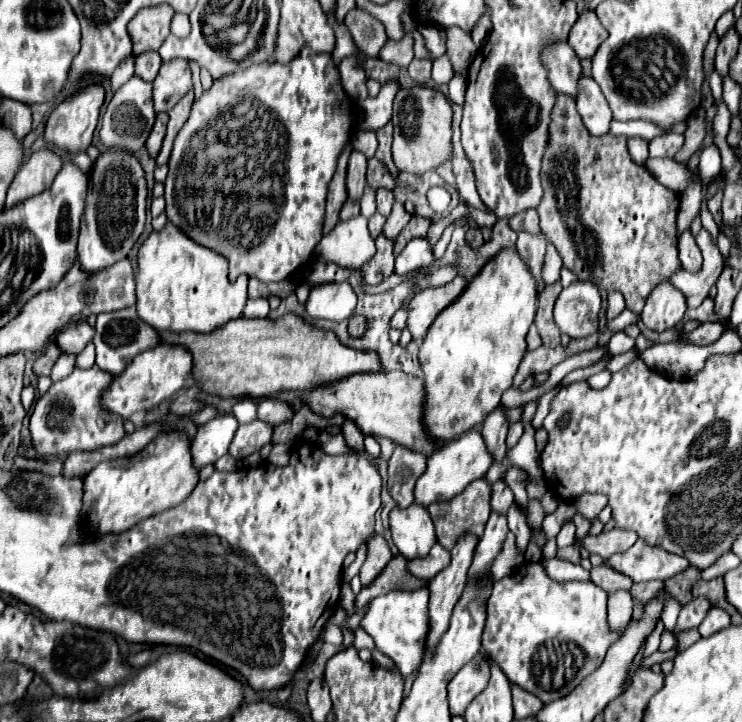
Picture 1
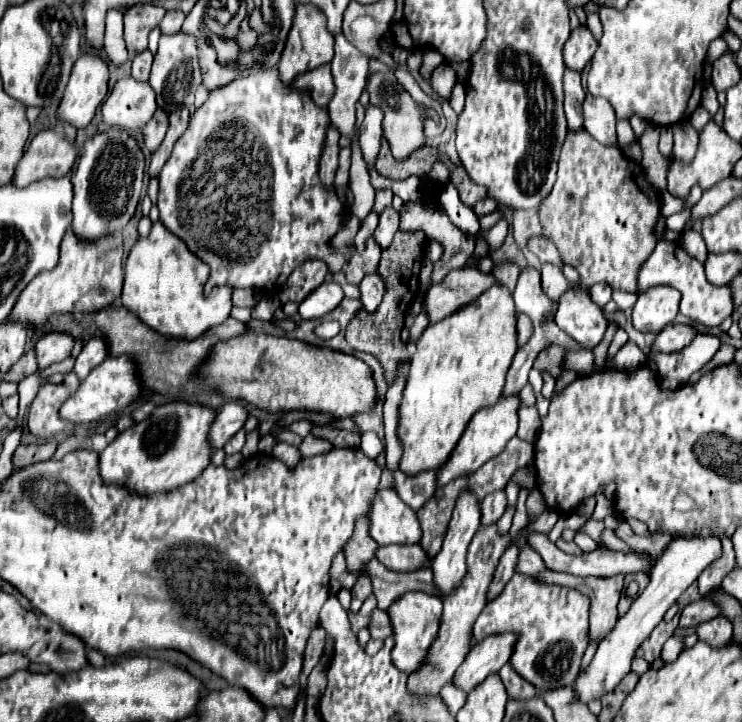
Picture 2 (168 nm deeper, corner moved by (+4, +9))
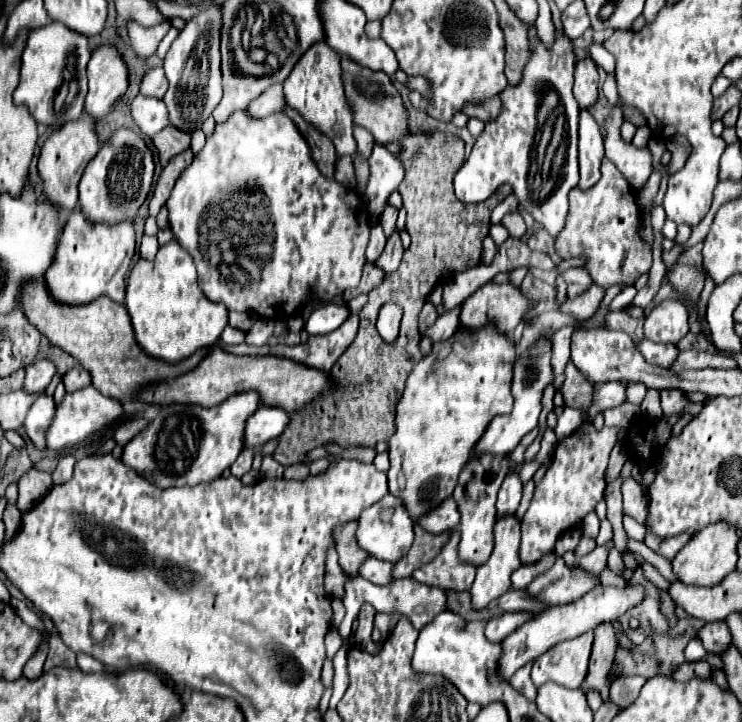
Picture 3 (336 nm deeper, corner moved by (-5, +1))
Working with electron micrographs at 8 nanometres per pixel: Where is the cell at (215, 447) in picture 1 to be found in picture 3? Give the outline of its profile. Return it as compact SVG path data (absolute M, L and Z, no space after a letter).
M261 405L251 419L247 421L245 429L245 447L249 449L259 449L271 439L277 439L289 423L289 413L279 409L279 407L269 407Z

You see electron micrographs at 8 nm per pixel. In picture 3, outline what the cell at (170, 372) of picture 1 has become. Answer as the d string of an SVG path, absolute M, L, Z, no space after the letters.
M93 385L75 391L75 393L67 393L63 397L61 403L57 403L57 411L53 417L53 423L49 425L49 429L45 431L45 449L49 451L61 451L65 447L77 445L81 441L85 441L89 435L101 431L103 427L107 427L109 423L113 423L119 415L121 415L121 403L111 399L111 397L103 397Z

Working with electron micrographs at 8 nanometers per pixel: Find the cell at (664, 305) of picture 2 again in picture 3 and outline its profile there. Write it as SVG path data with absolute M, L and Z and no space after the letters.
M663 301L645 319L645 337L655 343L677 345L689 333L689 311L679 301Z

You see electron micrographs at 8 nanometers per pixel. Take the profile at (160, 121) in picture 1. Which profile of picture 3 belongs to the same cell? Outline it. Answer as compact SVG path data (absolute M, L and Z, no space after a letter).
M169 125L169 127L165 127L165 131L161 131L161 133L157 133L157 135L153 137L153 145L157 147L157 151L159 151L159 161L161 161L161 165L165 167L175 155L179 155L181 151L189 149L189 145L191 145L191 135L185 133L185 131L175 129L173 125Z

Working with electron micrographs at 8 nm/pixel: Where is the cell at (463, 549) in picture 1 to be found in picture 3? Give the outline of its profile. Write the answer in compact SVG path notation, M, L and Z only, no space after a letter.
M481 453L479 457L471 459L463 473L459 475L459 483L453 491L453 499L457 501L459 513L461 513L461 543L459 543L459 559L481 565L489 559L493 551L493 525L497 521L497 491L503 483L503 479L509 473L509 457L501 455L487 455Z

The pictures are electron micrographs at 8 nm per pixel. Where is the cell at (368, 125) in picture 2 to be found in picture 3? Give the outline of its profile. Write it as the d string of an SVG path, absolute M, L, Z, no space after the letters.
M375 145L373 155L369 157L369 169L371 175L365 189L365 199L369 213L379 217L387 205L389 195L401 185L405 177L405 167L397 157L385 151L383 145Z

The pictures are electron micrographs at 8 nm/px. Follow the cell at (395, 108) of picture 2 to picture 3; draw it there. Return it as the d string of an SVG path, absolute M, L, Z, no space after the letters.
M341 55L341 69L343 69L343 87L347 95L347 103L353 111L353 125L365 127L377 143L385 145L389 141L397 141L405 137L407 131L407 111L403 109L403 101L389 81L389 77L381 71L369 71L367 67L361 67L359 63L351 61L349 57Z

